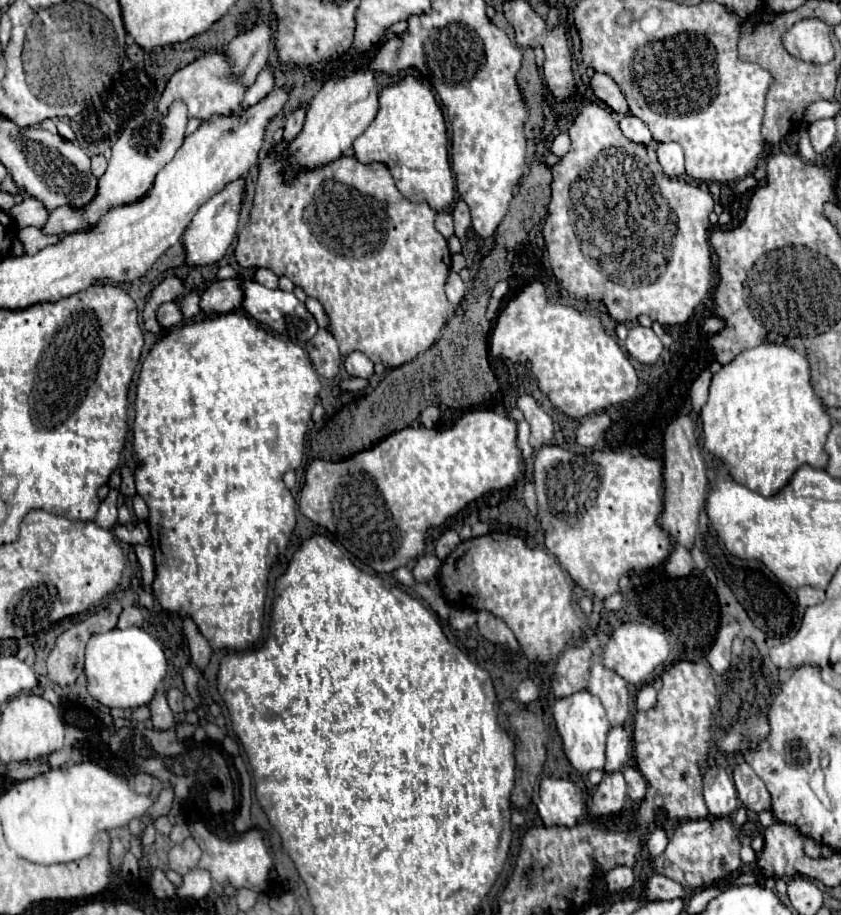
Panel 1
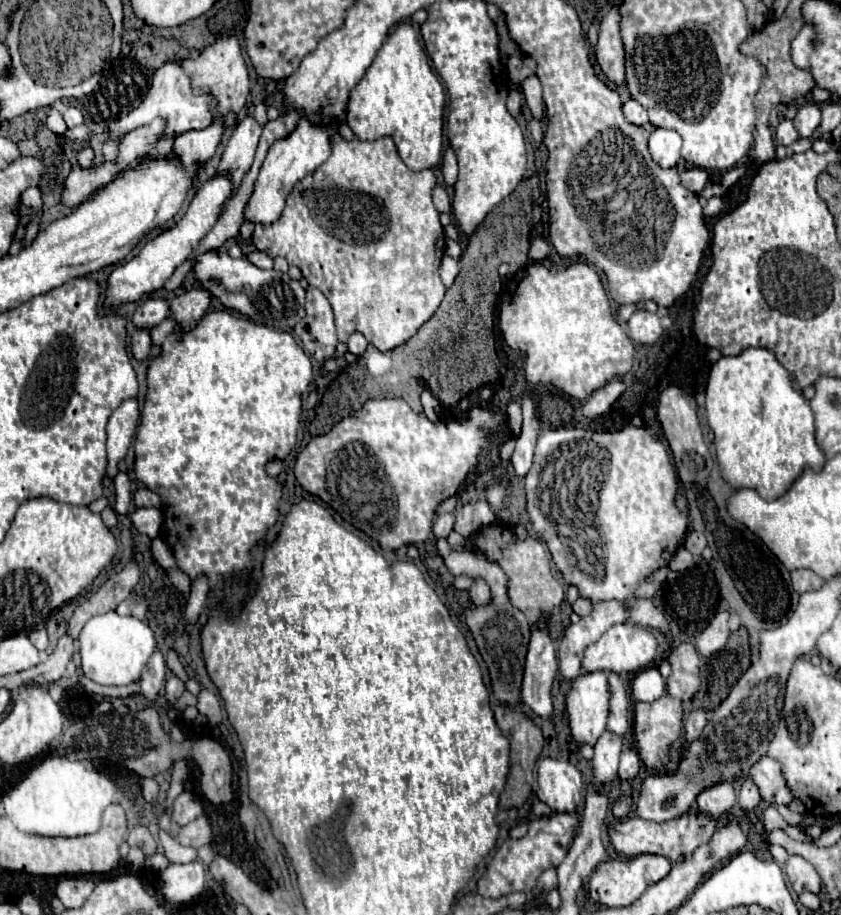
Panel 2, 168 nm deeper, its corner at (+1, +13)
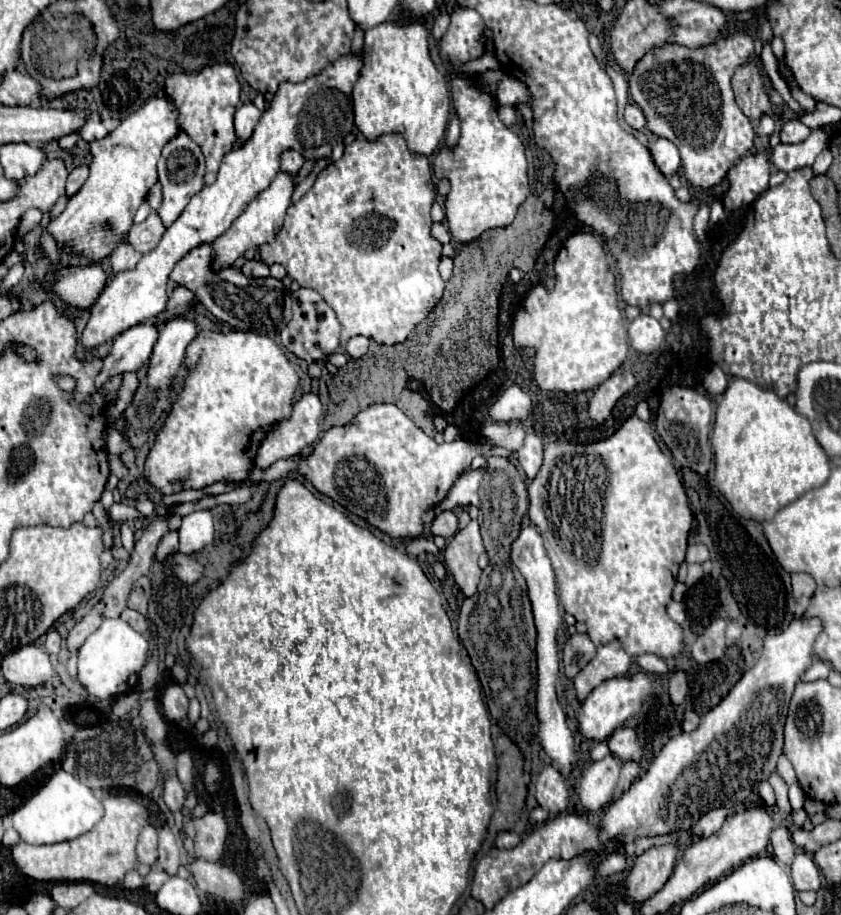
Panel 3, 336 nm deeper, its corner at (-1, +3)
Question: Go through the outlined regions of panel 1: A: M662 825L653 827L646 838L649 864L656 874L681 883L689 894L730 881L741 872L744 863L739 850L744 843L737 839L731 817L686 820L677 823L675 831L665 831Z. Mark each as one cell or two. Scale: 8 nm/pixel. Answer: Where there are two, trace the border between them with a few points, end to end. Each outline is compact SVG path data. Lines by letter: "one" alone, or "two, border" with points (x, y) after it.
A: two, border (670, 831), (665, 848), (656, 857), (650, 858)

